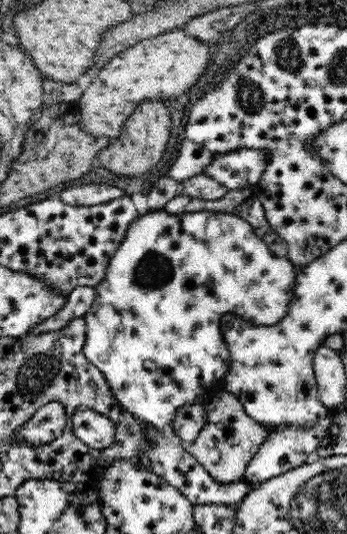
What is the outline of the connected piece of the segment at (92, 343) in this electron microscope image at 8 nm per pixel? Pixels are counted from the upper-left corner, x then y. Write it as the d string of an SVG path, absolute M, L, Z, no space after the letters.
M158 209L132 221L120 249L110 259L104 281L94 287L94 305L90 313L84 315L88 325L84 355L106 375L116 401L140 421L152 423L148 425L146 435L152 441L152 449L144 457L138 457L138 463L144 465L144 469L164 477L168 485L176 487L194 505L242 503L248 497L250 483L240 481L232 485L218 485L174 435L172 419L176 409L190 403L208 403L216 385L224 385L232 357L222 333L222 317L232 313L254 327L272 327L280 323L290 313L292 301L296 299L296 275L296 265L288 257L274 255L270 247L254 233L252 223L238 215L228 219L218 213L204 211L168 213Z

